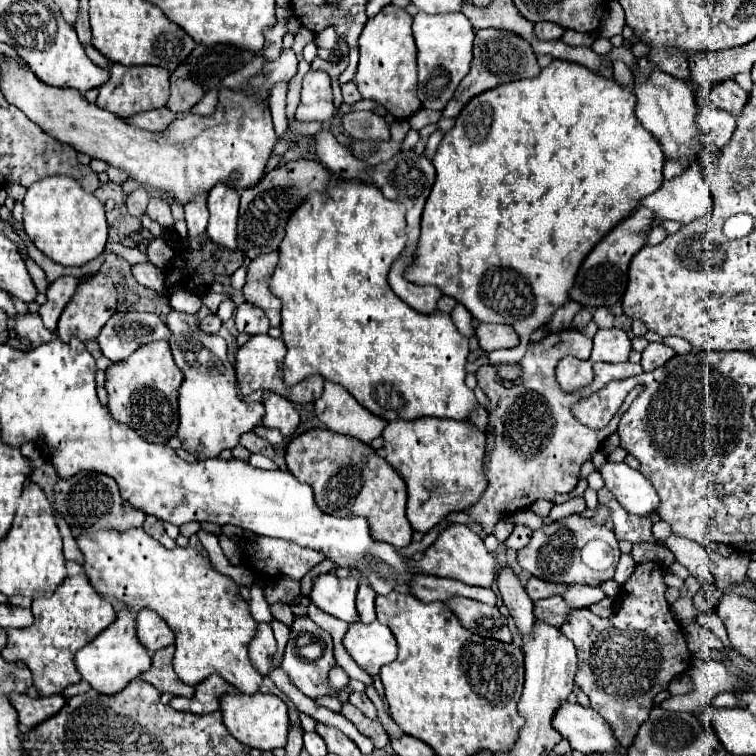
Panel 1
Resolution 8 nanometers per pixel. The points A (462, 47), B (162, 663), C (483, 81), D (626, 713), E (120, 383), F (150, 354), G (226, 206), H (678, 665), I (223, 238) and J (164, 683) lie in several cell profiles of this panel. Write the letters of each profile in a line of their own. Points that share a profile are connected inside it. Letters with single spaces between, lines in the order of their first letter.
A
B J
C
D H
E F
G I

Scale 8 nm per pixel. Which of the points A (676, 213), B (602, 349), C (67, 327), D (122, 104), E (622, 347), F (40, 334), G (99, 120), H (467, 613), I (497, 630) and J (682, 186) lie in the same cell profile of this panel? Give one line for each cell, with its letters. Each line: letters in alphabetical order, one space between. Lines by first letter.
A J
B E
C
D
F
G
H I

